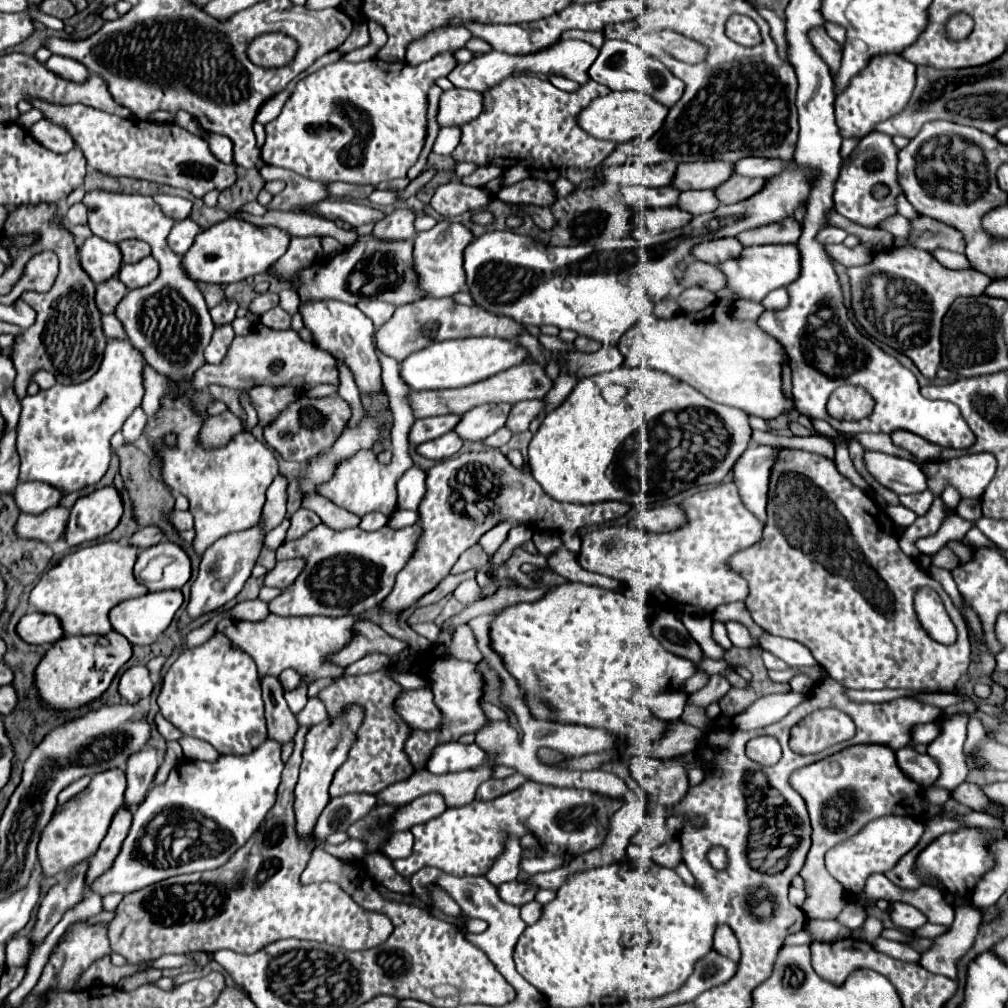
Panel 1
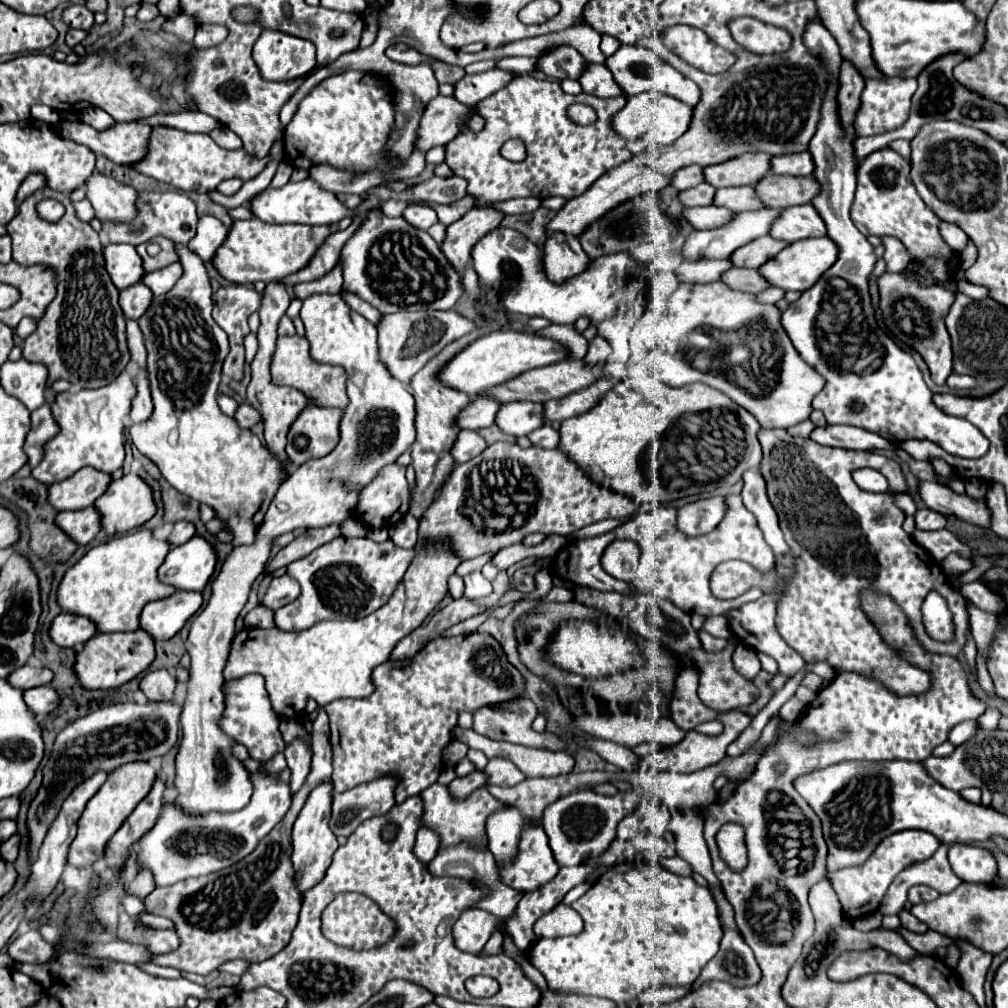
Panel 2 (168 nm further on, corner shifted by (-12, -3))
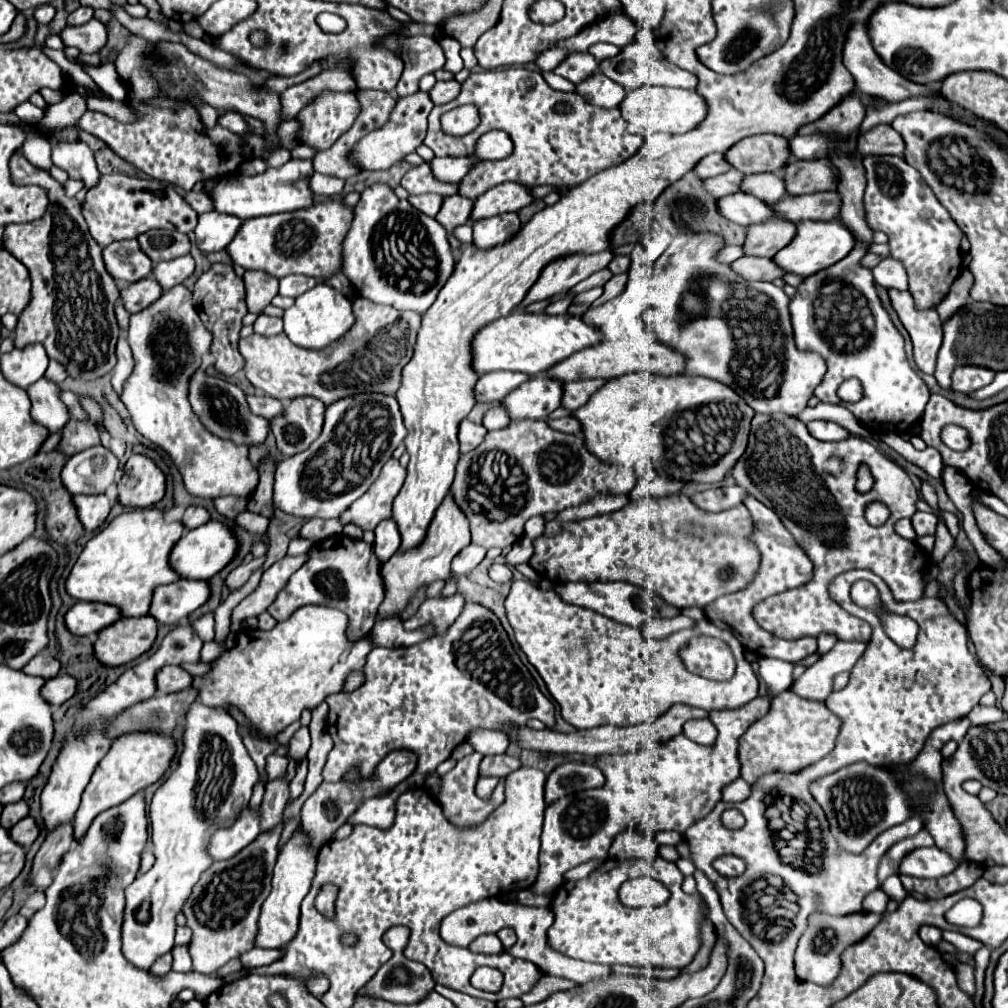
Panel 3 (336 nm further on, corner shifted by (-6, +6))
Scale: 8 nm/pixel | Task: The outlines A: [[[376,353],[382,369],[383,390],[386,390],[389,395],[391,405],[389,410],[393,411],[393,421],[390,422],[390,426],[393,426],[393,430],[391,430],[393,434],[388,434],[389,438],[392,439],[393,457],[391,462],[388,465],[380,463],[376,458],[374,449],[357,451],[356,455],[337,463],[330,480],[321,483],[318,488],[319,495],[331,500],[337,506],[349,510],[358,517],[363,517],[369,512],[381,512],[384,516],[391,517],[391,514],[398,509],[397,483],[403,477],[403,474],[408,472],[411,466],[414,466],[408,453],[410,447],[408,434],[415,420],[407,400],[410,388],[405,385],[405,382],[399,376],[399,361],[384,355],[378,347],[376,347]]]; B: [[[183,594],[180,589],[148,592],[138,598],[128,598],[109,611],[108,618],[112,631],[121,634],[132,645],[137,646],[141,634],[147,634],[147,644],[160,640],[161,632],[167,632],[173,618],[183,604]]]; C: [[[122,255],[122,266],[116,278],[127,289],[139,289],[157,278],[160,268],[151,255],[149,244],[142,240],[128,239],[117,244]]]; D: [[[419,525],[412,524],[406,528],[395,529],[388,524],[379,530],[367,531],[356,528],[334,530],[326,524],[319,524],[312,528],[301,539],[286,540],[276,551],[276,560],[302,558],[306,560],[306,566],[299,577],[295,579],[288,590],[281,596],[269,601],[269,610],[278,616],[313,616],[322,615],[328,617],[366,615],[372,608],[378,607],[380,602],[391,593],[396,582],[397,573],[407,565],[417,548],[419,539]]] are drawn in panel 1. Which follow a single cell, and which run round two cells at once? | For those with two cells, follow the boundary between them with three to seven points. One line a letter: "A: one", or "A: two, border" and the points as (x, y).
A: one
B: one
C: two, border (150, 255), (135, 262), (122, 265)
D: one

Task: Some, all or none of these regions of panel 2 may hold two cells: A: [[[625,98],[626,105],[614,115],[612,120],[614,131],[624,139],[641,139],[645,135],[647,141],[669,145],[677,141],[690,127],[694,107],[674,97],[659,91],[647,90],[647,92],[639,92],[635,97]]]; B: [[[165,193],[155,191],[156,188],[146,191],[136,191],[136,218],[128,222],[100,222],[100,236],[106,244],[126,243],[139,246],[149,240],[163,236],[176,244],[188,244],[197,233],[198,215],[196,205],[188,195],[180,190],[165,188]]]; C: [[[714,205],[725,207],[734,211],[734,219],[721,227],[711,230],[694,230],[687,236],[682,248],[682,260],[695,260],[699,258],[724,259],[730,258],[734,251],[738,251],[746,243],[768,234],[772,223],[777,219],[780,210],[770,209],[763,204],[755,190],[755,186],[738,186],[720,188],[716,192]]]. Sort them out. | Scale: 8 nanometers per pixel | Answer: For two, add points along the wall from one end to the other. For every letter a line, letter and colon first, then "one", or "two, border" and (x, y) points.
A: one
B: one
C: two, border (767, 208), (744, 210), (736, 213)

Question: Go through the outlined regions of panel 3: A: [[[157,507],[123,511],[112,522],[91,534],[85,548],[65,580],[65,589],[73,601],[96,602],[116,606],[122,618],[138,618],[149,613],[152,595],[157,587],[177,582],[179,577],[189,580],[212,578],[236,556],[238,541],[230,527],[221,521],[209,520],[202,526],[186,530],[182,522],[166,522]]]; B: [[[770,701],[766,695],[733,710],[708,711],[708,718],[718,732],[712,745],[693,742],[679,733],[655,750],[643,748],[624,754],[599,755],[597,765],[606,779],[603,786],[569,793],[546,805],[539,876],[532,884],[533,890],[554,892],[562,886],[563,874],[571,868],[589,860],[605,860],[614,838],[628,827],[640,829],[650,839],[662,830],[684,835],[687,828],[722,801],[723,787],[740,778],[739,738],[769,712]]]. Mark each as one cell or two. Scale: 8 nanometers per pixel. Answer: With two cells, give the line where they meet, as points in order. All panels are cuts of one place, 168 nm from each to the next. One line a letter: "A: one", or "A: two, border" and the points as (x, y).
A: two, border (186, 530), (172, 545), (167, 558), (170, 567), (179, 576)
B: one

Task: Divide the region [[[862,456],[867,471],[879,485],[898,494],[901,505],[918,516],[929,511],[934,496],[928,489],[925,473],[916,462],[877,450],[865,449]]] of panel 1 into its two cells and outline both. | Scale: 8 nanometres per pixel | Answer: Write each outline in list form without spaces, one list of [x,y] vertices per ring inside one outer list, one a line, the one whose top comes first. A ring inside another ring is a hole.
[[[865,449],[862,456],[871,476],[879,485],[895,494],[913,494],[928,490],[925,473],[916,462],[877,450]]]
[[[928,489],[913,494],[898,495],[898,500],[900,500],[901,505],[909,508],[910,511],[918,514],[918,516],[923,516],[929,511],[934,496]]]

